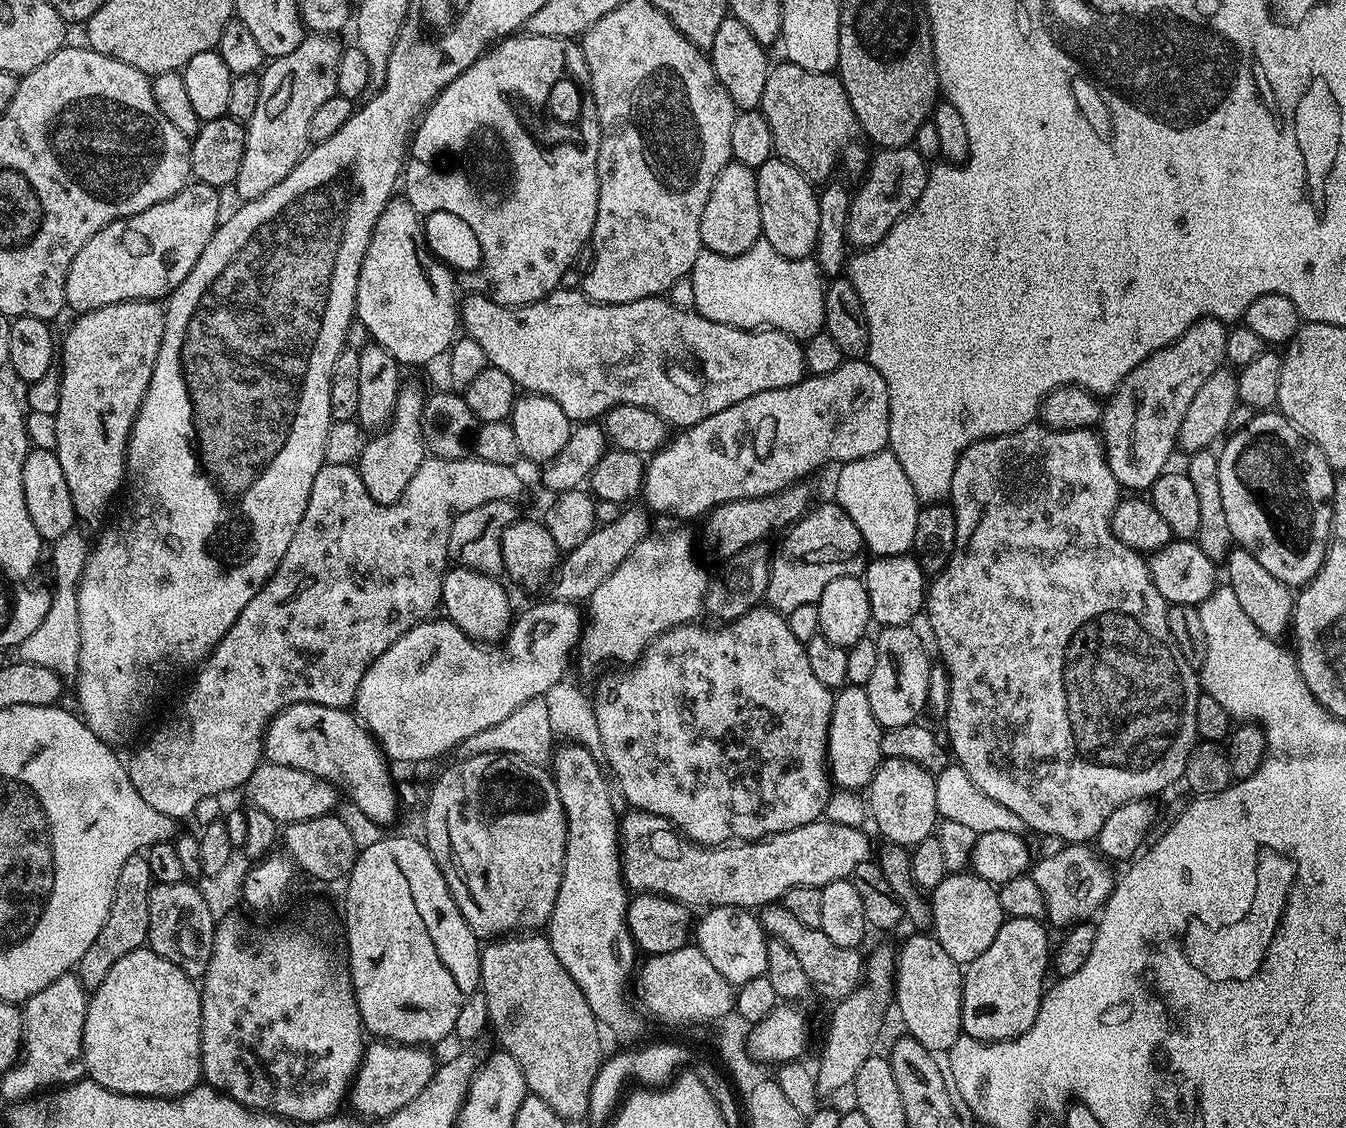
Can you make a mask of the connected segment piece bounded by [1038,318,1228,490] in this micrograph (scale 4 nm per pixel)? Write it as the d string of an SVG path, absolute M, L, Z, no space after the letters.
M1205 318L1195 320L1190 327L1180 335L1178 340L1167 344L1162 350L1150 354L1116 388L1111 396L1107 397L1104 413L1100 416L1101 401L1090 392L1075 386L1065 386L1059 389L1058 394L1044 397L1044 403L1038 409L1038 416L1049 428L1092 428L1100 420L1099 435L1104 441L1104 452L1108 456L1108 465L1114 474L1114 478L1120 484L1121 489L1144 488L1151 489L1151 486L1158 477L1169 467L1168 459L1172 451L1177 451L1178 445L1176 435L1182 426L1182 418L1194 394L1198 394L1202 382L1210 378L1225 363L1226 338L1228 328L1225 321Z

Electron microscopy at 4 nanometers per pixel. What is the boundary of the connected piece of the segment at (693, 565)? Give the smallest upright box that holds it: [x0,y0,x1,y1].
[578,533,709,669]

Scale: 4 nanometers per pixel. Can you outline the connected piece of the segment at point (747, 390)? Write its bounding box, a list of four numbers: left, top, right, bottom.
[458,290,805,430]

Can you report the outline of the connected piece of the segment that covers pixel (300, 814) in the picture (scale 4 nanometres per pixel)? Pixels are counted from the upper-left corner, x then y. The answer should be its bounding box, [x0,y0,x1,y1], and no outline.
[244,761,340,826]

